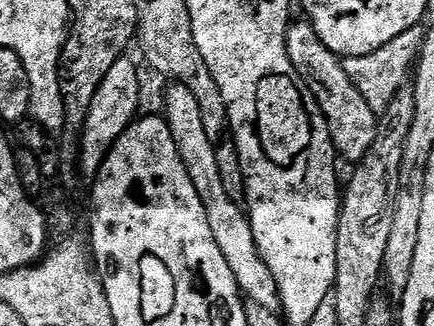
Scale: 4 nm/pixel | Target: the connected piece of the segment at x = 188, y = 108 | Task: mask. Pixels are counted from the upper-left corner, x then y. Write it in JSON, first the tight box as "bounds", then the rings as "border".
{"bounds":[165,81,281,309],"border":[[[173,81],[165,91],[165,124],[171,129],[171,137],[175,137],[175,149],[179,149],[179,157],[187,169],[187,177],[191,177],[191,185],[195,185],[195,193],[199,193],[199,201],[203,201],[203,209],[207,213],[207,225],[211,225],[211,233],[215,233],[215,245],[223,252],[227,266],[237,282],[237,288],[248,302],[263,305],[272,309],[280,308],[281,298],[277,296],[275,277],[261,259],[259,249],[255,245],[255,233],[249,224],[248,214],[242,204],[231,201],[223,180],[219,178],[219,161],[214,143],[207,137],[207,129],[203,129],[203,113],[199,113],[199,101],[187,85]]]}

